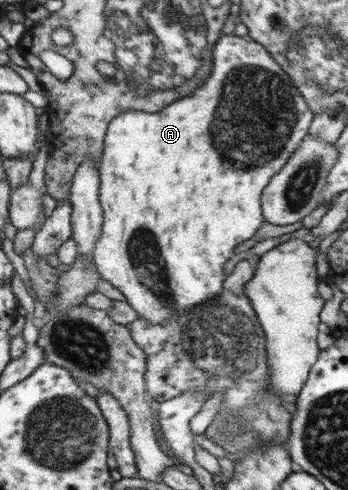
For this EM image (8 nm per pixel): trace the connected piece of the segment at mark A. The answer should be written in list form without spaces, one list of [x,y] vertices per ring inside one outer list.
[[[235,34],[224,35],[213,48],[213,59],[210,65],[210,74],[200,88],[196,88],[190,96],[184,96],[168,106],[164,106],[160,112],[141,111],[130,109],[118,113],[109,123],[104,138],[104,148],[98,164],[99,177],[99,201],[101,202],[103,217],[100,236],[94,244],[93,262],[101,278],[108,280],[127,298],[128,304],[137,310],[140,317],[154,324],[163,323],[168,317],[174,317],[186,312],[193,306],[205,303],[215,298],[223,291],[224,264],[230,260],[234,248],[238,244],[252,238],[253,234],[265,224],[261,207],[261,196],[264,187],[289,159],[294,149],[309,135],[309,126],[313,121],[313,112],[305,98],[296,88],[293,80],[280,68],[280,64],[264,48],[248,37],[240,37]]]

